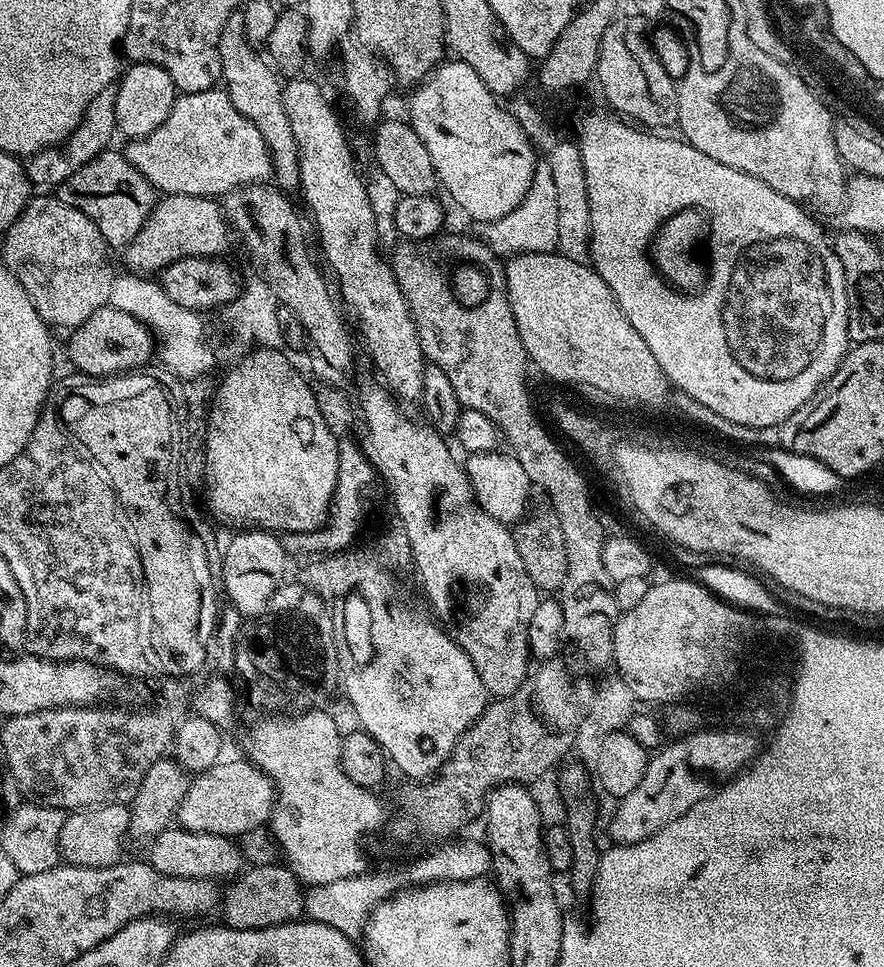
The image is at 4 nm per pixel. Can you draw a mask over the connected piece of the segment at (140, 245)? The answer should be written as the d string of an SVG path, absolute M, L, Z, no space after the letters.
M169 196L157 199L152 213L142 230L126 246L128 264L138 276L151 277L164 271L166 266L191 256L219 257L228 244L230 225L224 218L223 207L206 196Z

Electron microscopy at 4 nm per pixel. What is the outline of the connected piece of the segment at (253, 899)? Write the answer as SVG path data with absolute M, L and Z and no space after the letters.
M275 864L253 865L237 875L221 893L218 912L221 912L223 925L228 928L262 929L266 926L287 924L297 920L304 911L304 890L287 865Z

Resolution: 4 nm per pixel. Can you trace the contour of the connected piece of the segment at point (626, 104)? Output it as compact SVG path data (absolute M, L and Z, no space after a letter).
M621 15L602 34L594 76L596 80L600 79L600 88L608 99L609 109L617 108L612 110L645 129L668 130L671 124L673 127L680 119L676 109L678 84L674 76L672 80L671 74L664 69L663 62L656 57L648 41L649 25L645 17L631 15Z

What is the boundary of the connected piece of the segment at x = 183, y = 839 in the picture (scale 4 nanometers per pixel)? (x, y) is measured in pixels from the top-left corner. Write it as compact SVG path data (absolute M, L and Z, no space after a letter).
M169 826L163 832L151 837L152 849L146 855L147 863L170 878L194 878L198 882L213 879L223 881L223 876L232 878L241 871L240 845L233 837L191 832L179 826Z

